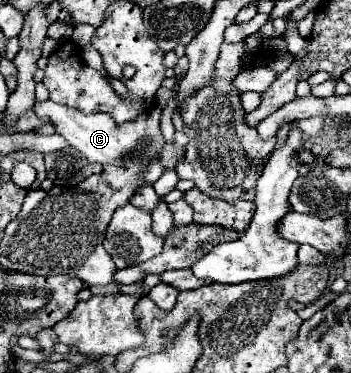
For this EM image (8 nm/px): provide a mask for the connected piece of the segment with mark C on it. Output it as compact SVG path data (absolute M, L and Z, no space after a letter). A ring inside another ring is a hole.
M52 100L36 102L34 112L38 118L48 118L48 122L56 128L56 134L60 134L72 148L82 152L88 162L98 162L98 164L120 164L120 158L126 154L144 154L150 158L156 158L160 152L162 162L166 168L174 168L178 160L182 160L184 152L176 144L166 144L162 134L160 134L160 108L150 110L148 114L136 118L134 122L124 122L116 124L114 118L106 112L94 112L94 114L84 114L78 108L70 108L64 104L56 104Z

